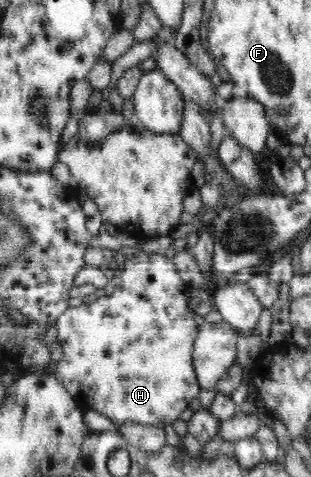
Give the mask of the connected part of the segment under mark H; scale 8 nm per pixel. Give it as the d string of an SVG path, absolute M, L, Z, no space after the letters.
M134 251L128 253L125 268L117 272L116 276L108 282L104 290L106 294L98 297L93 304L86 305L81 303L77 306L72 305L66 308L66 311L61 316L58 316L54 326L57 328L57 340L58 344L62 346L63 356L57 362L56 371L53 373L53 376L60 380L60 383L76 399L76 402L83 411L92 409L100 414L104 414L116 426L134 422L136 424L140 423L140 425L146 424L164 428L165 424L173 424L184 408L188 407L188 403L192 398L198 398L201 389L192 360L192 347L200 327L194 321L193 305L188 304L186 301L185 295L190 290L189 285L185 284L184 280L180 277L170 255L147 254L143 251L137 253L137 251Z

